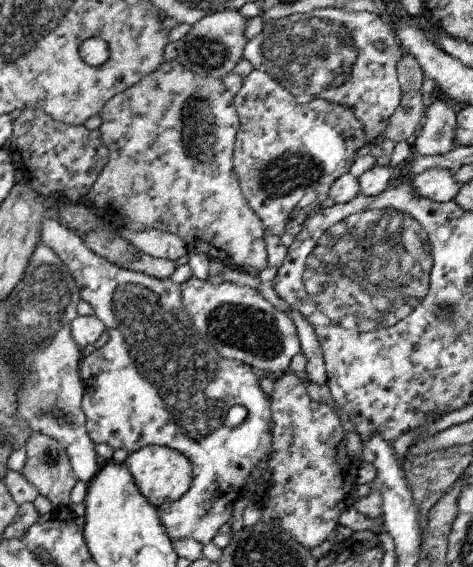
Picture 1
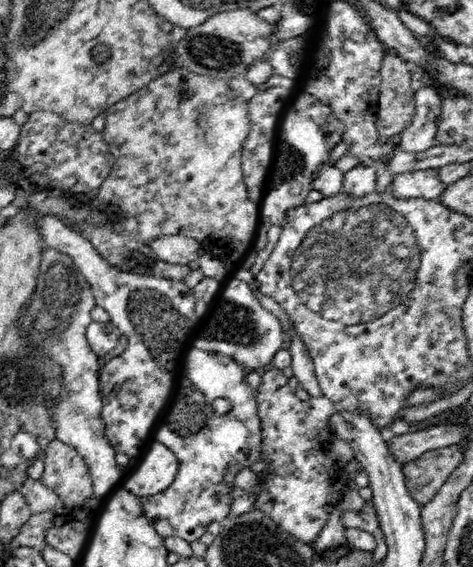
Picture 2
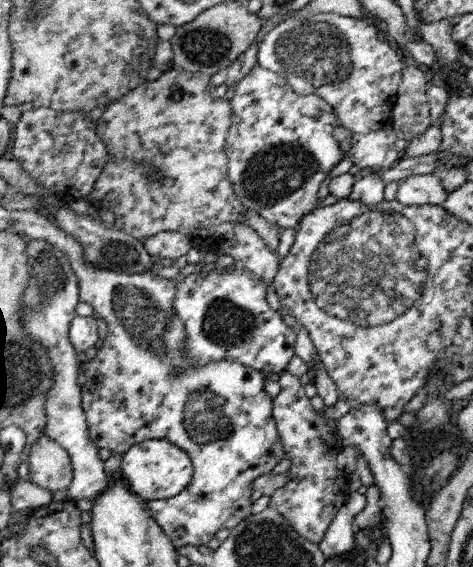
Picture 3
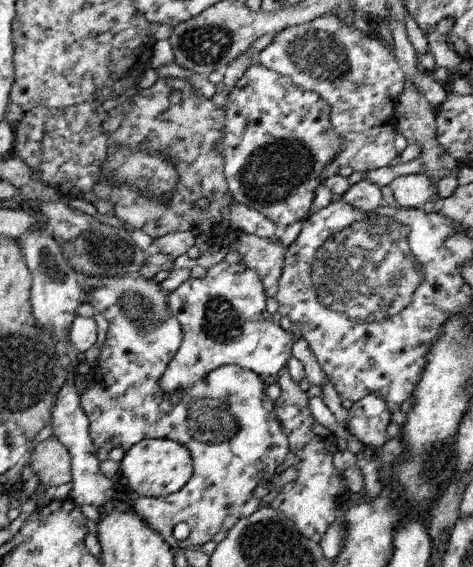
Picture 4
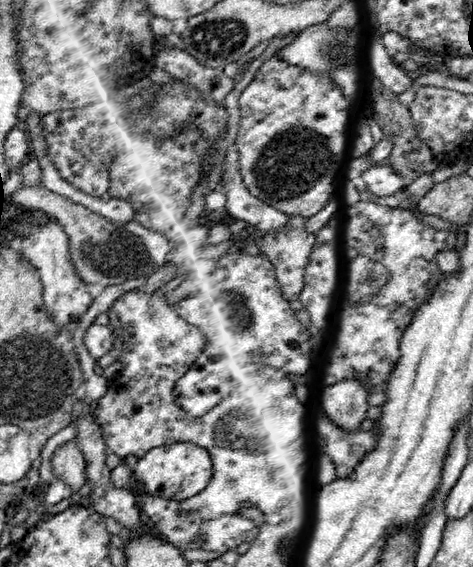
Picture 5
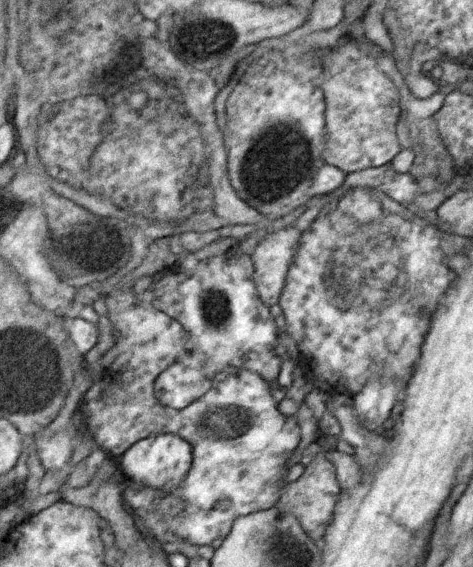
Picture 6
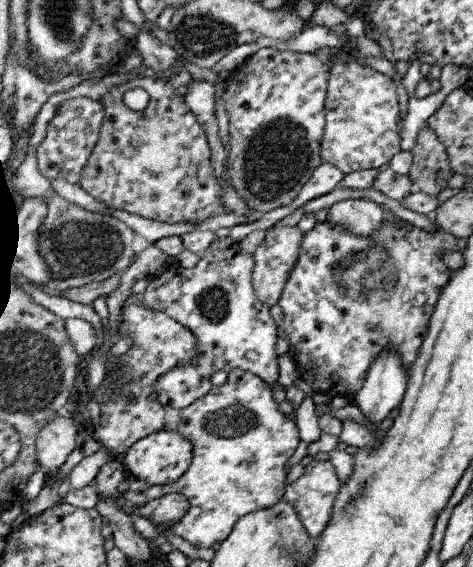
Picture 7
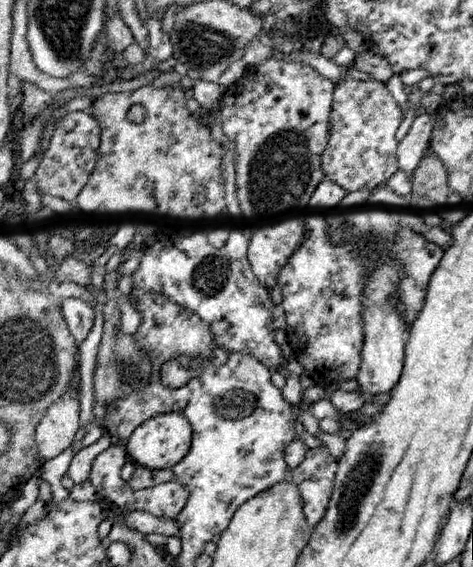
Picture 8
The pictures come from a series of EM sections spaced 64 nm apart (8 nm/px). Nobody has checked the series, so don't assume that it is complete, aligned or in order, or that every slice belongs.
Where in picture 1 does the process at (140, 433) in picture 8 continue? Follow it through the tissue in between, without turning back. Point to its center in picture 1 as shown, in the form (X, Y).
(162, 475)

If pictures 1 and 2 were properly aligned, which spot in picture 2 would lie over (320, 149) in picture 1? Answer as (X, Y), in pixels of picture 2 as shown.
(303, 143)

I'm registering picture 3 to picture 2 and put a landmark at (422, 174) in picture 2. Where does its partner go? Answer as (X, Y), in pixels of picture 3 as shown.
(431, 177)

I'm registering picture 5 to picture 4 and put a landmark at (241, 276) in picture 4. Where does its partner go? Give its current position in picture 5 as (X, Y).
(258, 273)

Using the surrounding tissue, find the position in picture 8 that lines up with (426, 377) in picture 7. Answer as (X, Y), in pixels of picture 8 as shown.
(423, 356)

